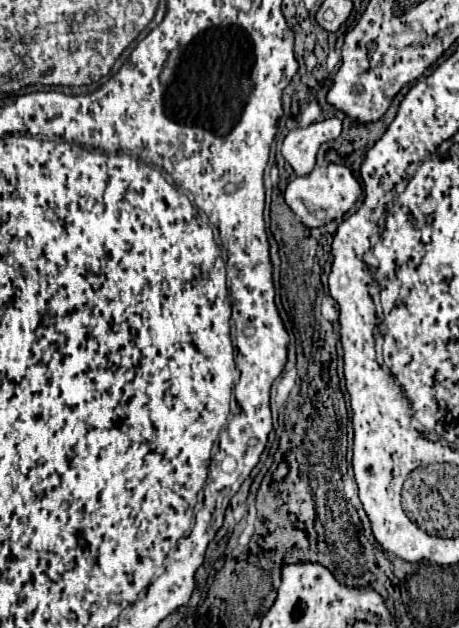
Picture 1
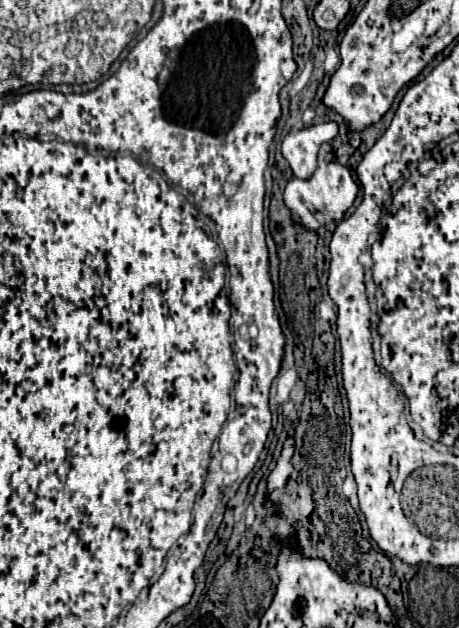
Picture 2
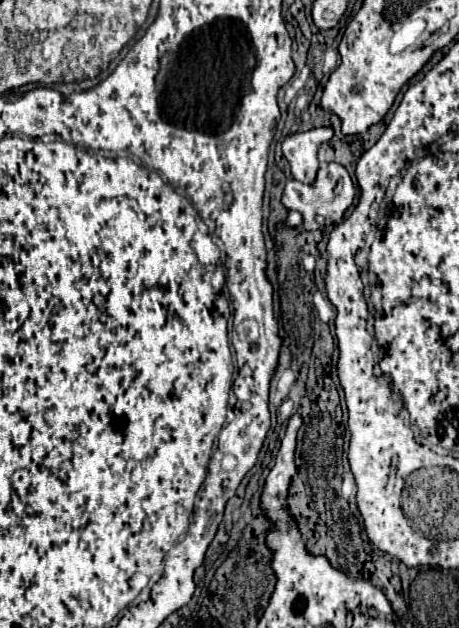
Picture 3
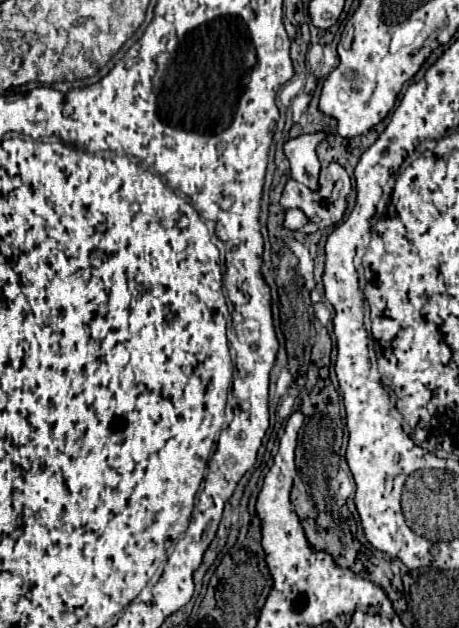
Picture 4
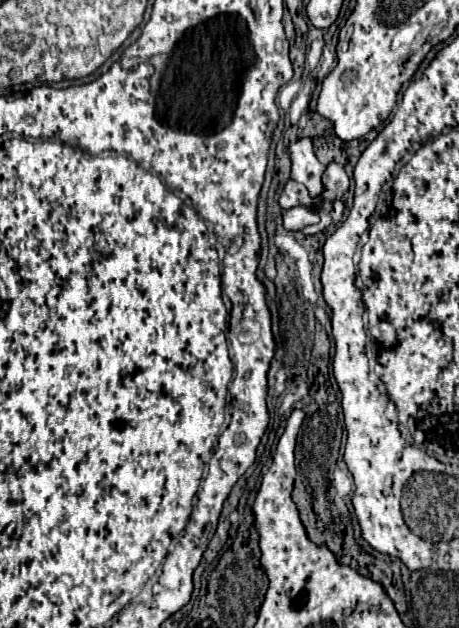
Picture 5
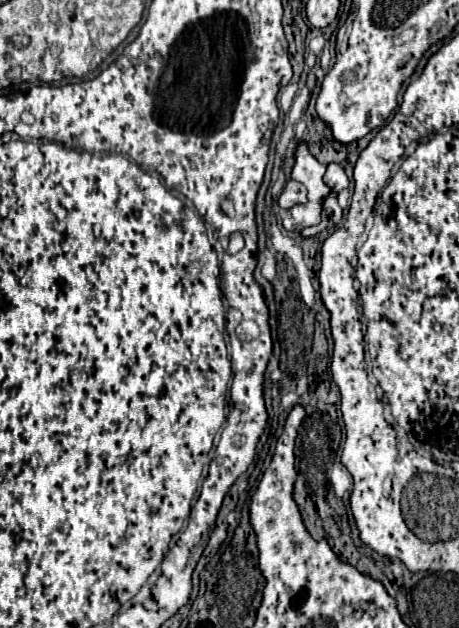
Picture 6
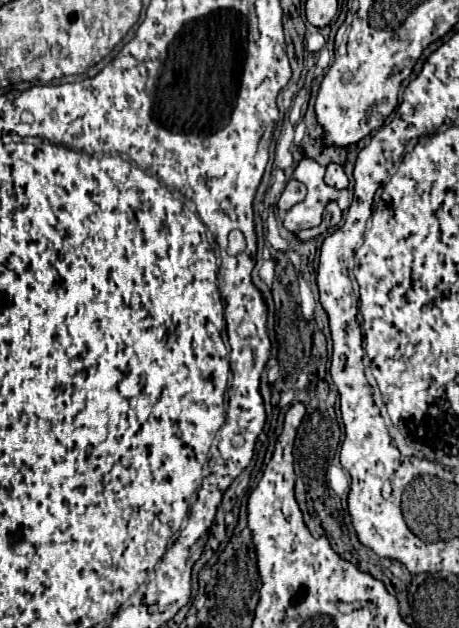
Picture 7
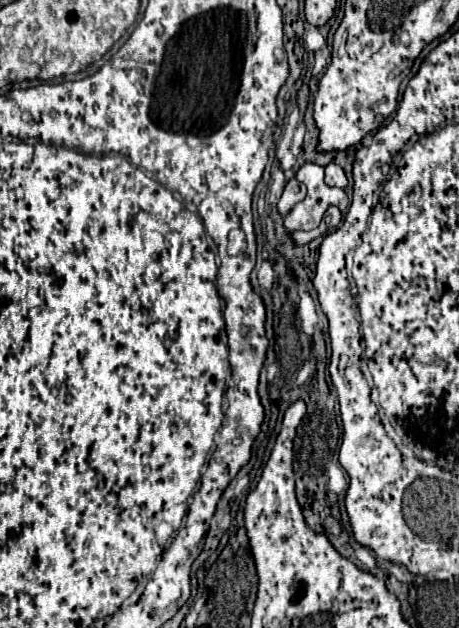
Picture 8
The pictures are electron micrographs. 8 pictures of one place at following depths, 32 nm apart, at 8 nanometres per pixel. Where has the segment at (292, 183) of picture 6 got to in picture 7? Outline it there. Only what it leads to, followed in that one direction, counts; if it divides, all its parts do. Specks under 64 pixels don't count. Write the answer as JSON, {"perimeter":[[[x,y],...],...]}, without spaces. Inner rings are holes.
{"perimeter":[[[298,180],[296,182],[288,182],[284,192],[282,192],[282,196],[280,196],[280,200],[278,200],[278,208],[280,210],[290,210],[294,204],[302,202],[304,196],[306,196],[304,184],[300,184]]]}

